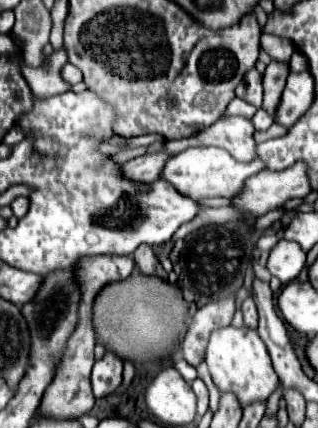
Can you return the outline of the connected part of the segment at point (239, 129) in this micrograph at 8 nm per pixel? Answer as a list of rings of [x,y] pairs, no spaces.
[[[223,117],[215,125],[199,131],[199,135],[181,140],[170,140],[165,148],[171,155],[196,145],[213,145],[229,151],[237,161],[253,161],[257,159],[255,139],[253,139],[253,123],[241,117]]]

